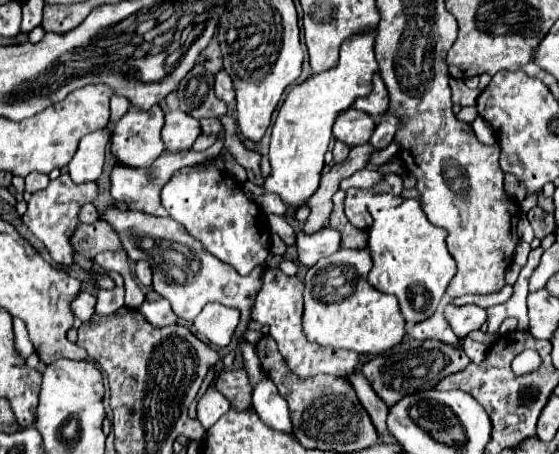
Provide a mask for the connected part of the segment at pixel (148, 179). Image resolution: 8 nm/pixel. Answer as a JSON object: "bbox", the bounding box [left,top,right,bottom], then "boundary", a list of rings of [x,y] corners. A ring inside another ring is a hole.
{"bbox":[110,134,224,217],"boundary":[[[224,134],[217,135],[217,141],[205,152],[194,152],[192,148],[182,150],[182,152],[164,152],[150,168],[140,168],[140,170],[128,170],[128,166],[114,166],[112,176],[110,176],[110,192],[112,198],[126,204],[130,210],[138,210],[144,214],[152,214],[157,217],[168,217],[169,214],[164,210],[162,202],[160,202],[160,190],[162,186],[168,182],[168,178],[174,174],[174,170],[178,170],[180,166],[190,166],[196,164],[202,158],[219,155],[224,147]]]}

